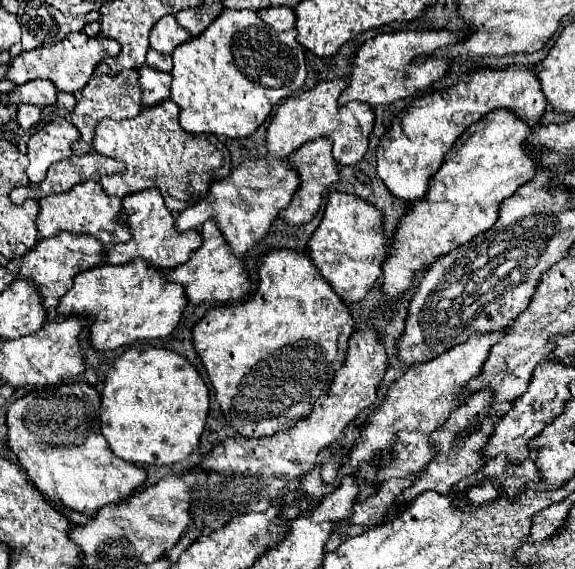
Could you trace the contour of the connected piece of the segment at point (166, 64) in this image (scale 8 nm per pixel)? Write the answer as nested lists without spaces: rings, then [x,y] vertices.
[[[149,49],[147,51],[147,65],[151,69],[157,69],[157,71],[163,71],[163,73],[171,73],[171,55],[163,55],[155,49]]]

